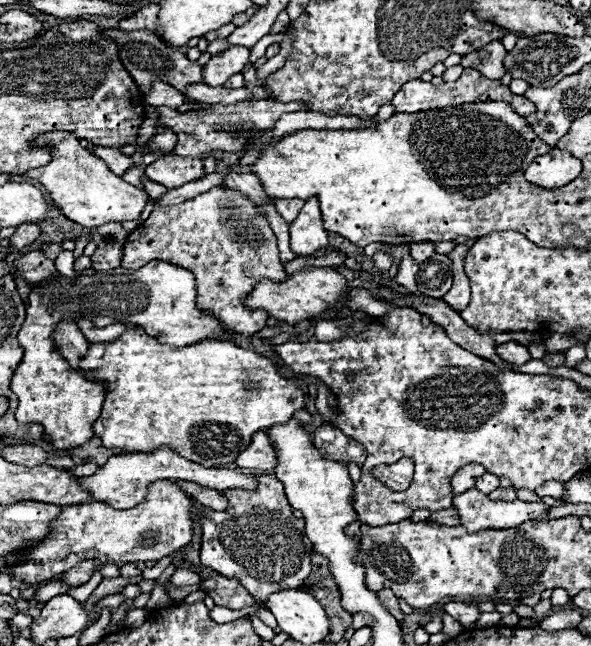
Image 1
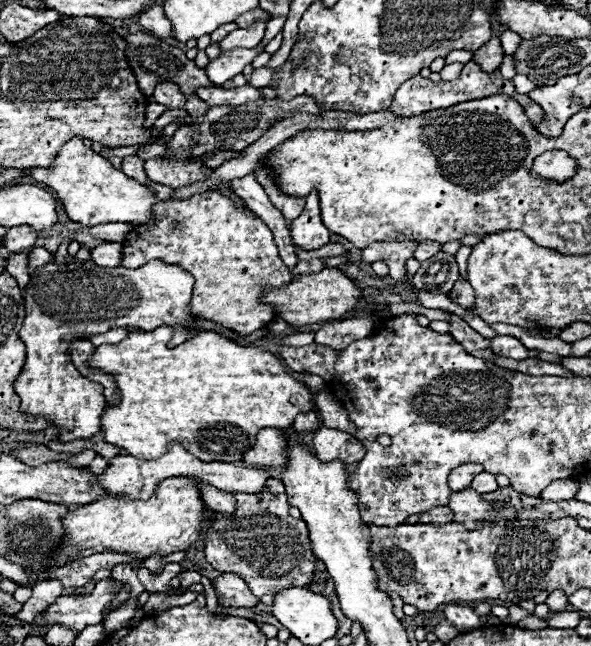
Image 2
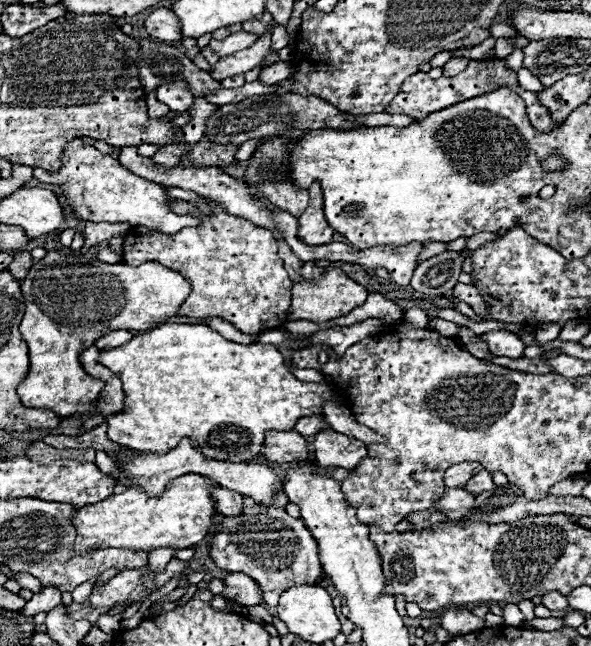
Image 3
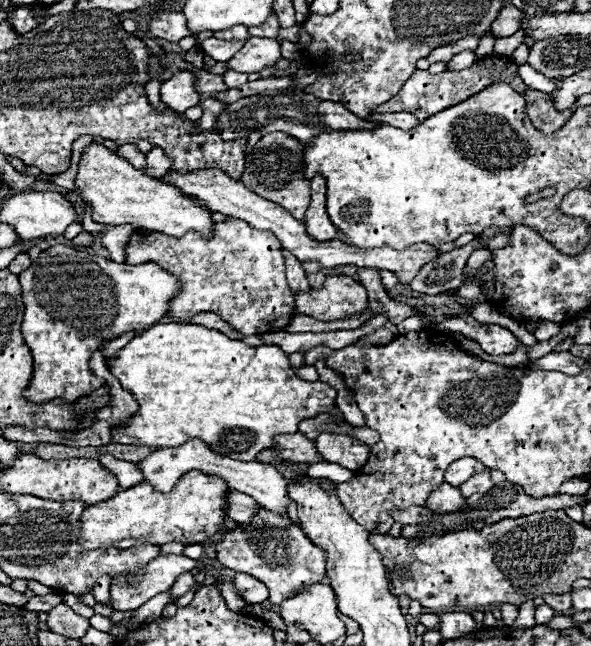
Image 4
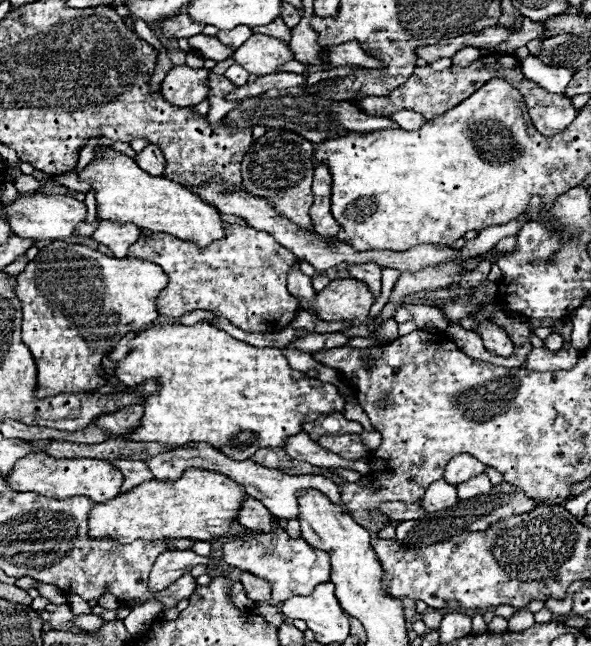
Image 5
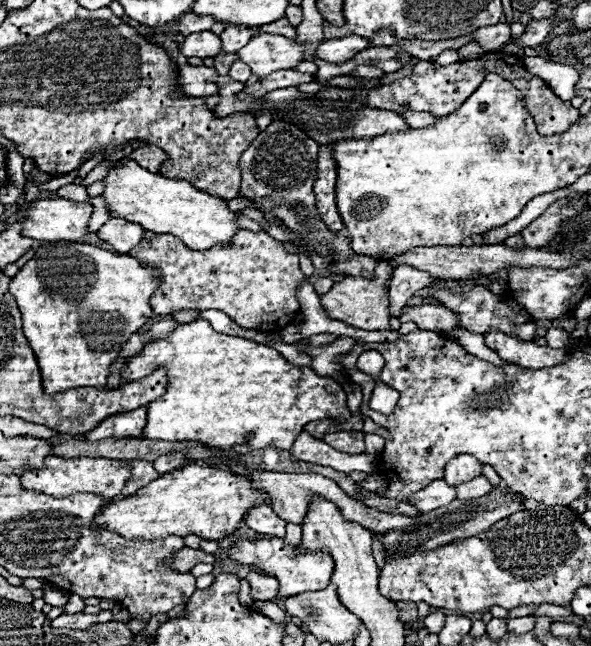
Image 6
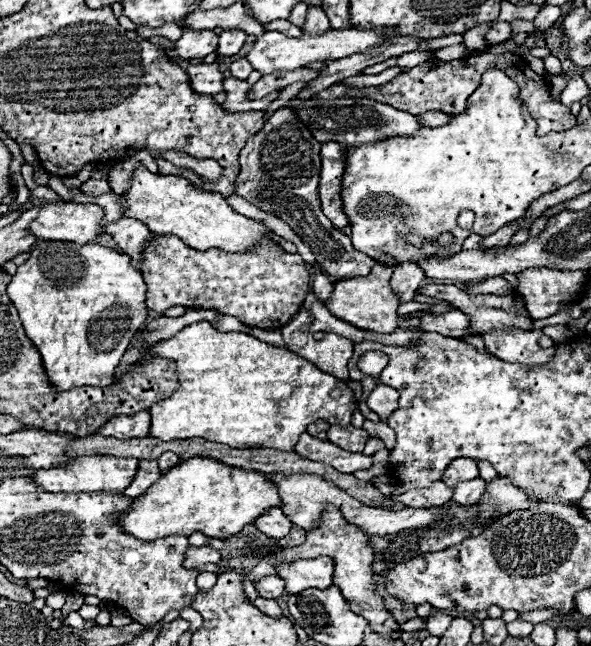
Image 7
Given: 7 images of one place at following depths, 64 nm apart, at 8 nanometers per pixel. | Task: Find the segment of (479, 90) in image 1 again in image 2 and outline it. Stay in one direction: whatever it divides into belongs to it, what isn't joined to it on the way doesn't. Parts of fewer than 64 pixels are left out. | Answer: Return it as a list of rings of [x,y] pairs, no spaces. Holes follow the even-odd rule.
[[[468,62],[462,70],[462,74],[456,78],[456,80],[440,80],[440,82],[432,82],[428,78],[422,78],[420,74],[416,74],[414,78],[406,80],[400,90],[396,92],[394,100],[392,100],[392,106],[390,106],[390,112],[398,114],[398,116],[418,116],[418,114],[424,114],[424,112],[430,112],[430,110],[438,110],[438,108],[448,108],[448,106],[454,106],[454,104],[460,104],[460,102],[468,102],[468,100],[476,100],[476,98],[484,98],[484,96],[492,96],[492,94],[500,94],[500,92],[508,92],[512,94],[526,110],[528,118],[532,124],[540,124],[544,120],[544,110],[534,102],[530,100],[528,94],[518,94],[516,88],[514,88],[514,82],[512,80],[504,80],[500,70],[494,70],[492,74],[484,72],[476,62]]]

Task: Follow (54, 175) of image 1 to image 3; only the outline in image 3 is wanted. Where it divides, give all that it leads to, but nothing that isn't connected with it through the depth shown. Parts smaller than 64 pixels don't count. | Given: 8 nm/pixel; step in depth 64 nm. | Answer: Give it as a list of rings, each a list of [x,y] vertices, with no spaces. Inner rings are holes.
[[[74,140],[66,145],[61,158],[62,168],[56,172],[44,172],[34,168],[34,178],[48,184],[58,184],[64,190],[64,196],[70,200],[76,218],[90,222],[126,222],[130,226],[146,226],[162,234],[176,234],[182,228],[200,226],[200,216],[194,214],[176,214],[172,212],[172,198],[166,192],[166,186],[150,182],[132,174],[116,158],[102,154],[94,146]]]

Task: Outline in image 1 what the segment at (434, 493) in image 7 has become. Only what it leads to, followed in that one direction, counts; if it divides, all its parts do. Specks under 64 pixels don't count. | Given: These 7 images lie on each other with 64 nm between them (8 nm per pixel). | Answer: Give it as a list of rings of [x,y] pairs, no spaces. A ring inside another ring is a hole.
[[[470,488],[452,498],[452,508],[460,514],[460,524],[468,532],[484,528],[512,528],[526,520],[542,520],[548,506],[542,502],[494,502],[486,494]]]

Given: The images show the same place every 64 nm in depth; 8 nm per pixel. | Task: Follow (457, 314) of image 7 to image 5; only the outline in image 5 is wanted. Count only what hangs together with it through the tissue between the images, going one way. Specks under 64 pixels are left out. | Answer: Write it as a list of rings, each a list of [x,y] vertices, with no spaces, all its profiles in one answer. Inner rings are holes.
[[[404,304],[394,314],[394,320],[396,322],[414,320],[420,330],[438,330],[438,332],[444,332],[450,324],[438,306],[412,306],[412,304]]]

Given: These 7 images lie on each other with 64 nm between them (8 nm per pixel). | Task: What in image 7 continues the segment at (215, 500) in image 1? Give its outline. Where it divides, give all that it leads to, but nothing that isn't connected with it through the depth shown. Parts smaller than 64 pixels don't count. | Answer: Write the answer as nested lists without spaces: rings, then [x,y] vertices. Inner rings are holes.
[[[268,510],[268,514],[262,514],[254,522],[254,526],[270,538],[284,538],[290,532],[292,522],[288,520],[288,516],[284,516],[282,510]]]

